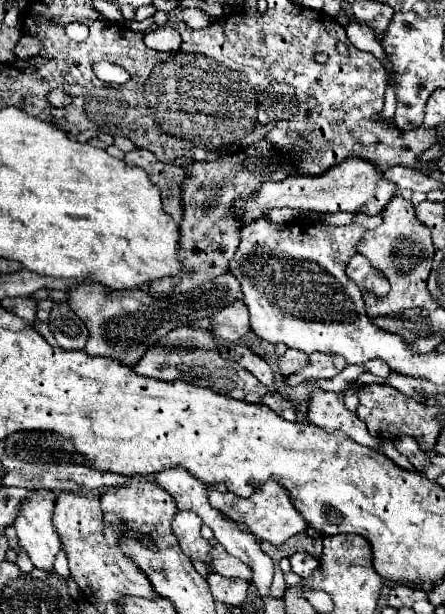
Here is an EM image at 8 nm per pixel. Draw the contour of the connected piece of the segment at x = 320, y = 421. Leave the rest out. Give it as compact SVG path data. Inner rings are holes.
M326 391L310 393L308 421L322 427L324 431L340 429L364 447L370 447L376 451L380 447L380 439L372 437L366 431L366 425L358 419L358 415L344 407L343 393L326 393Z

